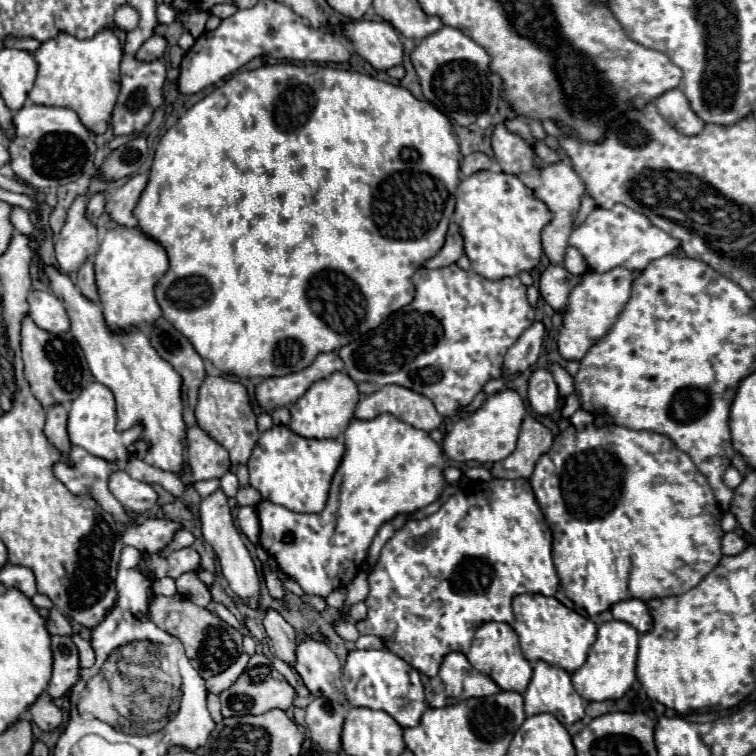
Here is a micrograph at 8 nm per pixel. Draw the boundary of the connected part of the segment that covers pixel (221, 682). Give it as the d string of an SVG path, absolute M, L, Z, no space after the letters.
M242 653L232 667L228 667L226 671L222 671L222 673L218 673L216 677L208 679L208 681L206 681L208 691L210 691L210 693L216 693L216 695L222 693L222 691L226 691L226 689L240 677L240 673L246 669L248 659L250 659L250 655L248 655L248 653Z

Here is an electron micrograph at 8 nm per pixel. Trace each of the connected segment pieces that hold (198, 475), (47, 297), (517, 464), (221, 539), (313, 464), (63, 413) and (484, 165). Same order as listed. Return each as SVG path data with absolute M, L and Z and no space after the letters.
M198 425L186 431L186 461L192 467L194 479L214 479L222 477L230 471L230 455L228 451L208 437Z
M32 291L28 295L28 303L30 303L28 315L40 329L50 333L68 331L70 321L66 309L60 303L60 299L54 297L50 291Z
M528 415L522 421L520 435L518 435L518 445L512 455L506 459L494 463L492 475L500 479L518 479L524 477L528 479L534 471L534 465L544 451L552 447L552 433L548 427L544 427L540 421L536 421L532 415Z
M222 489L214 491L208 497L202 497L200 501L200 523L202 523L202 537L214 547L214 553L220 561L222 567L222 575L228 579L232 591L242 597L250 607L258 607L258 589L260 589L260 579L258 579L258 571L254 567L254 561L248 553L248 549L244 547L232 515L230 515L230 507L228 507L228 497L224 495Z
M278 425L260 435L250 459L250 485L260 491L262 499L284 505L296 513L318 513L324 509L332 475L336 473L346 447L338 439L304 439Z
M56 403L46 409L44 435L62 453L66 453L70 449L70 441L68 441L68 433L66 433L66 419L68 419L68 411L66 411L64 403Z
M472 153L472 155L464 157L464 161L462 161L462 175L464 177L470 177L472 173L482 171L482 169L494 169L494 161L488 159L484 153Z

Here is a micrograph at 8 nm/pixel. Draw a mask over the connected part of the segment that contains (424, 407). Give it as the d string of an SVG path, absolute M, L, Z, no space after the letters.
M386 385L372 395L360 397L354 417L374 419L380 413L392 413L394 417L422 431L434 431L442 423L442 417L428 397L400 385Z

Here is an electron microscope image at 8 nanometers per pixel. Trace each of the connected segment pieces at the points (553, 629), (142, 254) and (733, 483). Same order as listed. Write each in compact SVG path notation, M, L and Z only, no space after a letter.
M524 593L512 601L514 609L514 631L520 637L520 649L530 663L546 661L550 665L562 667L568 673L574 673L586 659L588 649L596 641L594 621L578 615L576 611L562 605L556 597L546 597L538 593Z
M112 225L104 241L94 255L96 267L96 285L100 295L100 305L104 309L106 325L112 329L128 329L140 325L152 325L160 315L160 305L154 297L154 285L168 269L166 249L140 229Z
M728 467L726 473L724 473L724 483L726 483L730 489L736 489L736 487L742 483L742 473L740 473L736 467Z

